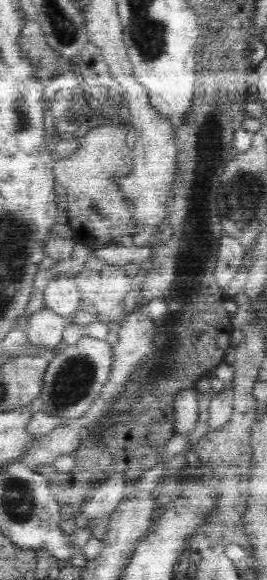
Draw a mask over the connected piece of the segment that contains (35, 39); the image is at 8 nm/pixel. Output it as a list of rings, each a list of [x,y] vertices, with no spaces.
[[[25,16],[24,28],[19,36],[19,45],[35,68],[37,77],[44,82],[58,74],[59,55],[49,46],[42,32],[38,22],[30,21]]]

